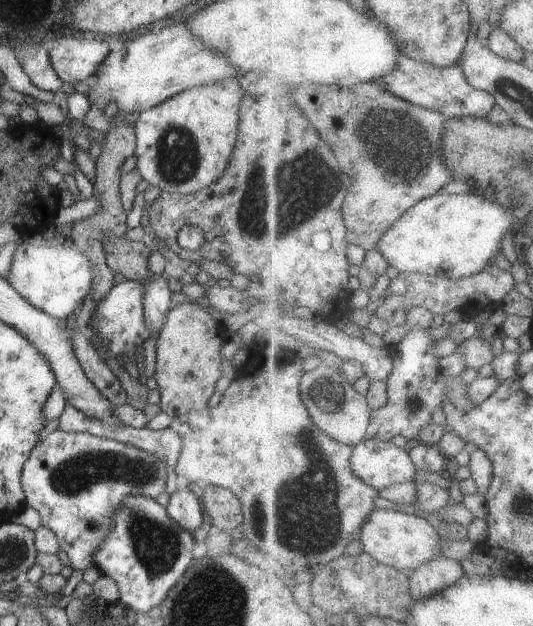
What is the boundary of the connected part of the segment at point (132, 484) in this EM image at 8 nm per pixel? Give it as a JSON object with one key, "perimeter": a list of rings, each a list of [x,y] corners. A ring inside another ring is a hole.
{"perimeter":[[[56,429],[40,439],[30,452],[22,469],[21,484],[27,506],[36,509],[41,525],[56,535],[59,548],[68,555],[71,567],[74,570],[85,570],[93,565],[94,551],[100,547],[100,543],[106,541],[108,533],[112,531],[112,517],[118,505],[122,505],[130,495],[146,495],[156,500],[166,489],[168,470],[166,463],[156,455],[144,453],[134,446],[90,433]]]}

